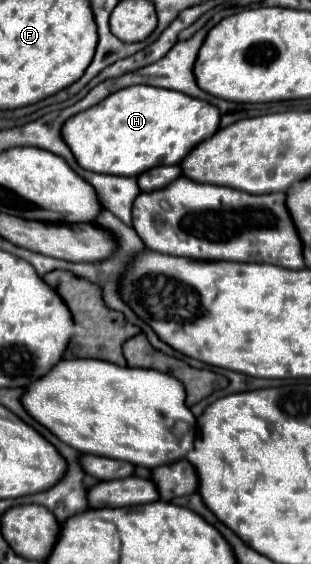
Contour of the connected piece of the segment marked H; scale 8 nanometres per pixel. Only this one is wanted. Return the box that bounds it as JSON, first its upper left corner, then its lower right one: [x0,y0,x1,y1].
[63,86,221,176]

